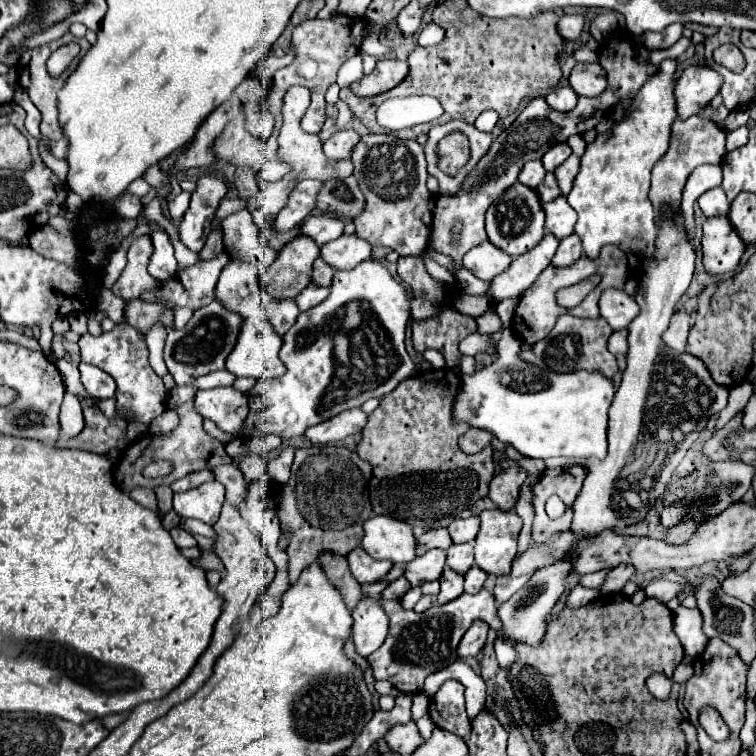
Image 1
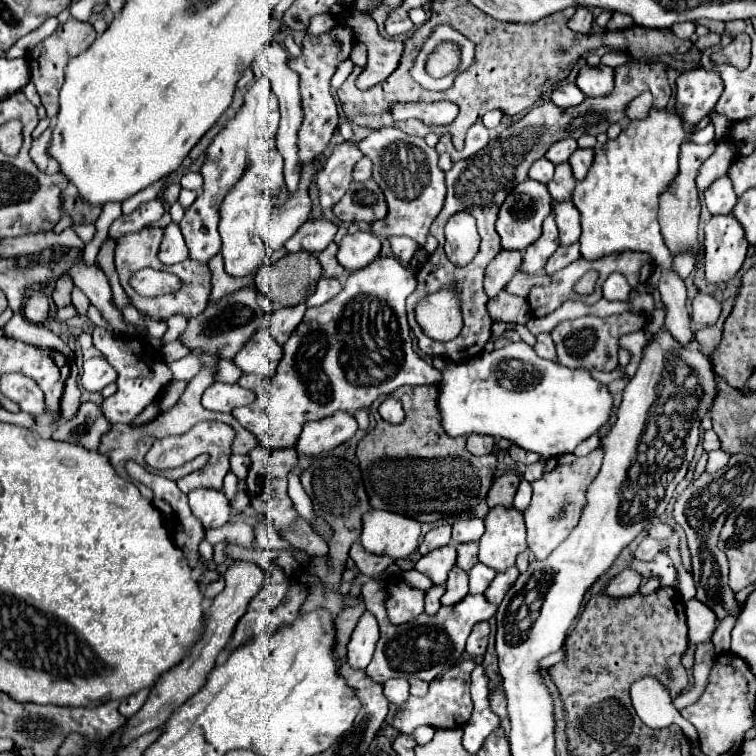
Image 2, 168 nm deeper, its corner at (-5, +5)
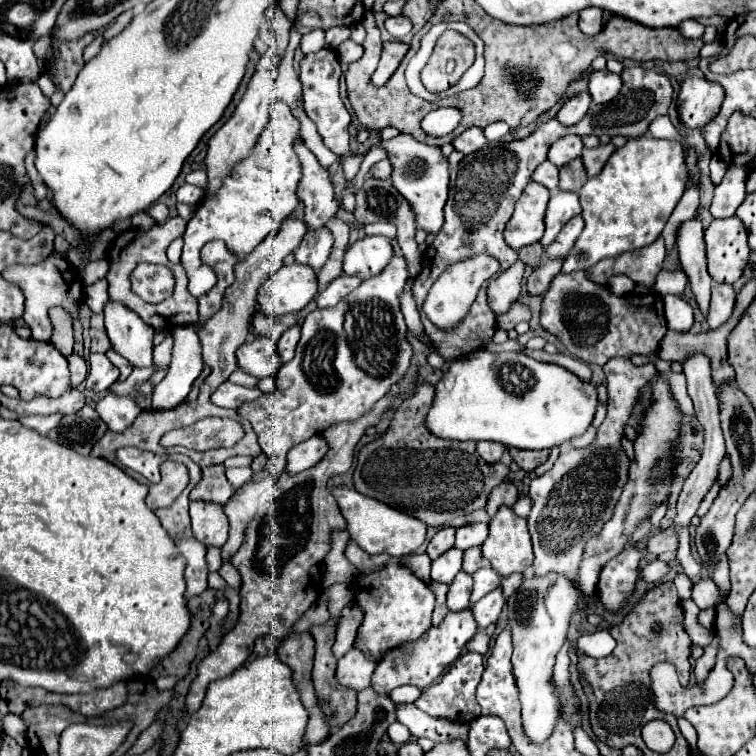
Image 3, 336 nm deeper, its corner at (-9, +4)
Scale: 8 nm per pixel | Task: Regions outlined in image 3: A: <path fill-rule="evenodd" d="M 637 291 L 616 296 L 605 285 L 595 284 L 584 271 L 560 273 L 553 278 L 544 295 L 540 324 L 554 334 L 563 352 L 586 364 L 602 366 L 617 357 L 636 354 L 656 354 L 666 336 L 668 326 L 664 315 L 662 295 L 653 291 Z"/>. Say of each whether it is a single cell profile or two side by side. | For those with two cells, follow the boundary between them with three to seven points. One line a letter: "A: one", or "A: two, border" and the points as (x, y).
A: one

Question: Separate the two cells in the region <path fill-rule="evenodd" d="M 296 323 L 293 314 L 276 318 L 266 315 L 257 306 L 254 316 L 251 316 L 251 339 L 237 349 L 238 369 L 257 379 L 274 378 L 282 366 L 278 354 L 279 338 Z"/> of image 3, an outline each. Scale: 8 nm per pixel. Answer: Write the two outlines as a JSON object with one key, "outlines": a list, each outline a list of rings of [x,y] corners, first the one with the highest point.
{"outlines":[[[[256,307],[254,316],[251,316],[250,335],[254,337],[270,337],[273,342],[278,343],[279,338],[287,328],[297,323],[295,315],[283,315],[279,318],[268,316],[260,307]]],[[[254,337],[237,349],[238,369],[254,378],[274,378],[282,366],[278,343],[270,337]]]]}

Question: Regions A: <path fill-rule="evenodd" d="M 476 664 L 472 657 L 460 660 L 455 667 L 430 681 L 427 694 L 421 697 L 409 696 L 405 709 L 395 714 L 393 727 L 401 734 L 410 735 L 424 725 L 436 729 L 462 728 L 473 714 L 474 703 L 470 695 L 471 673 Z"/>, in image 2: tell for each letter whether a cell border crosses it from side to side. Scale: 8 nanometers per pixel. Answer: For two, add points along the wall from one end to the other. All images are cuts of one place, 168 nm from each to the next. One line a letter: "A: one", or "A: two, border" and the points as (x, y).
A: one

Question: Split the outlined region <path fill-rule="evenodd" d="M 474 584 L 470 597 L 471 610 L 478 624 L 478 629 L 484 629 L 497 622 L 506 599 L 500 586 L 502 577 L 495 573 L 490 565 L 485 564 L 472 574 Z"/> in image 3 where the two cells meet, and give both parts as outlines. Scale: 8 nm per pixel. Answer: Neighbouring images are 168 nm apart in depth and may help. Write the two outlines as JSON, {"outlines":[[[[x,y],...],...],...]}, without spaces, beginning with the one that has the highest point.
{"outlines":[[[[488,564],[483,565],[480,570],[474,572],[472,578],[474,580],[470,597],[470,603],[472,605],[479,602],[479,600],[483,599],[489,592],[499,587],[502,579]]],[[[502,587],[495,588],[489,592],[479,602],[471,605],[473,616],[478,624],[478,629],[484,629],[497,622],[501,614],[506,599],[503,597]]]]}

